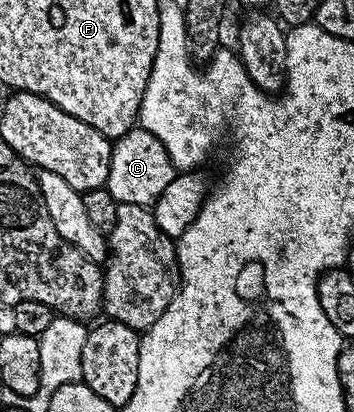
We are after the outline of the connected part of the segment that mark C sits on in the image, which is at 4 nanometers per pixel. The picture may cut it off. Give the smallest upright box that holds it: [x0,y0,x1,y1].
[107,125,177,208]

